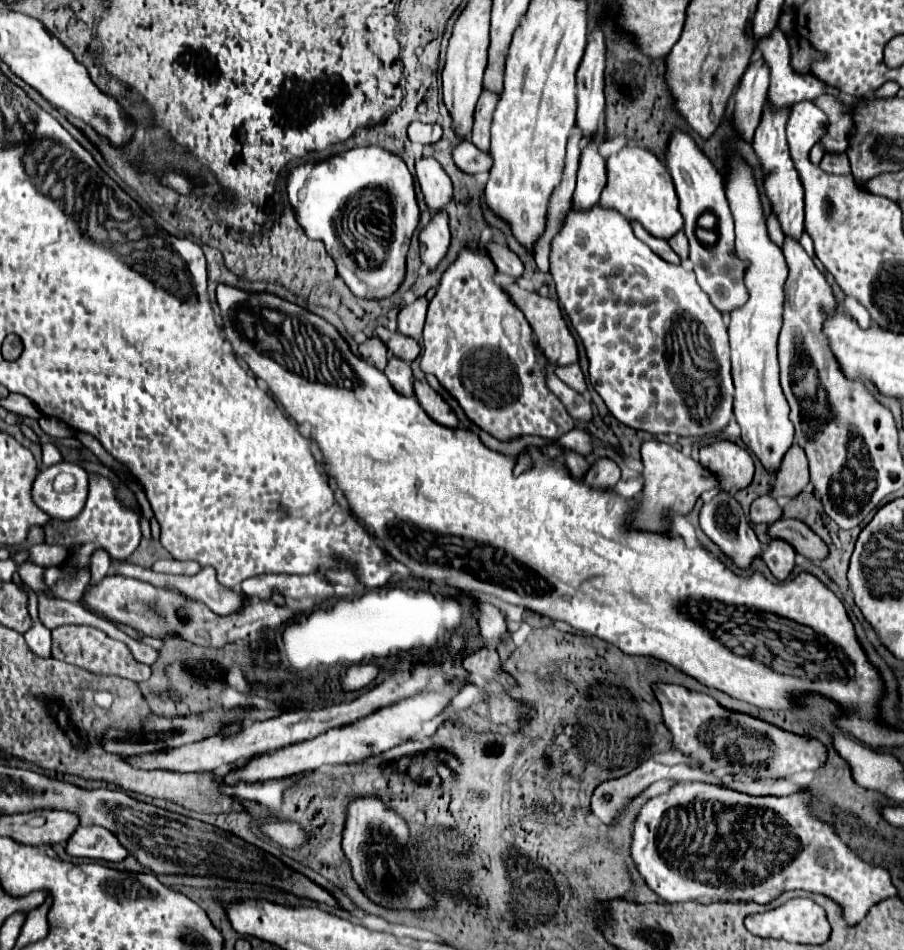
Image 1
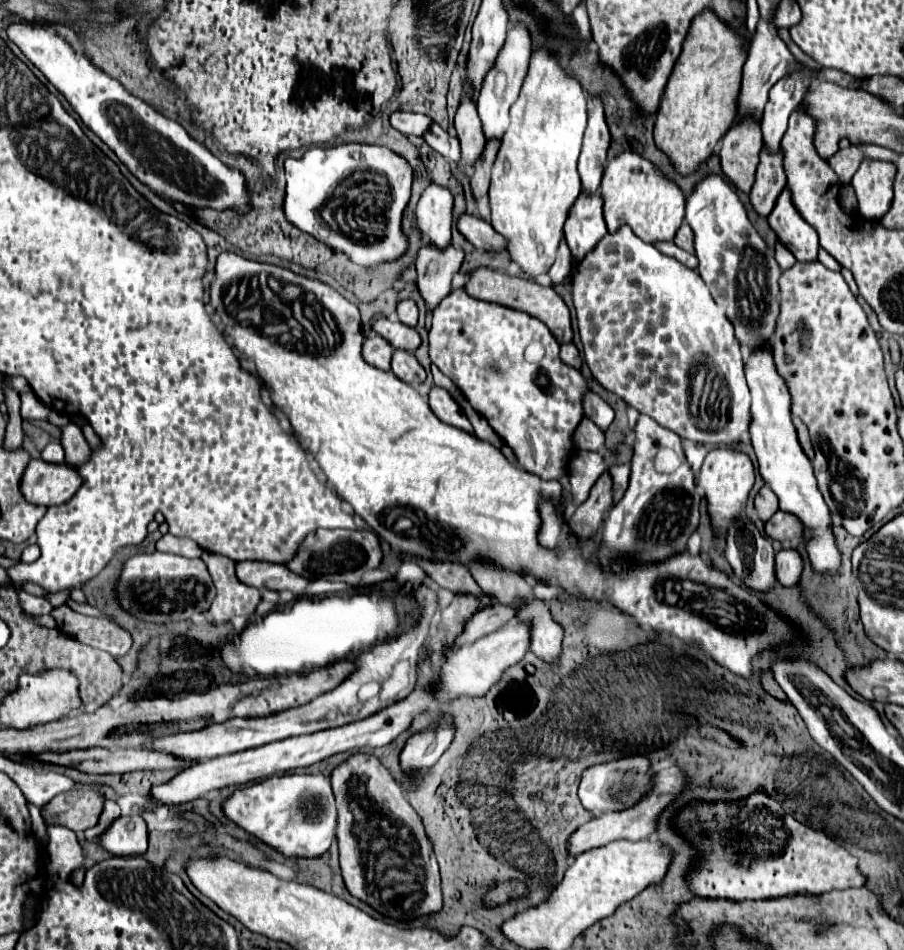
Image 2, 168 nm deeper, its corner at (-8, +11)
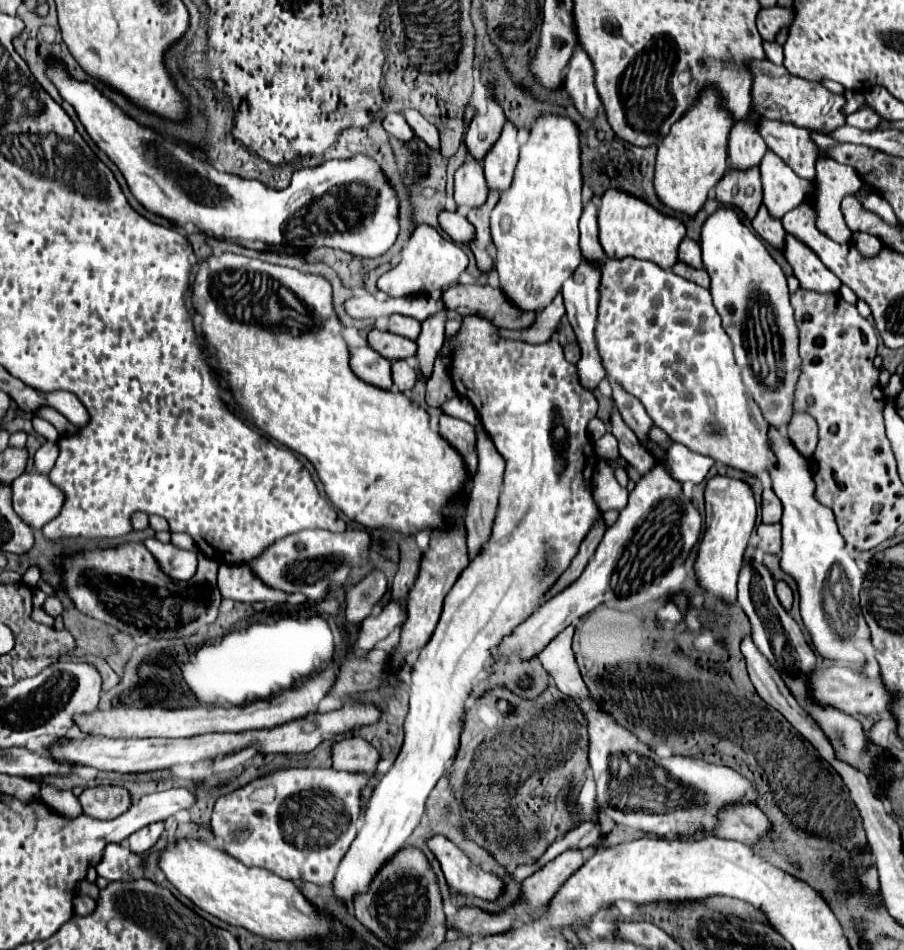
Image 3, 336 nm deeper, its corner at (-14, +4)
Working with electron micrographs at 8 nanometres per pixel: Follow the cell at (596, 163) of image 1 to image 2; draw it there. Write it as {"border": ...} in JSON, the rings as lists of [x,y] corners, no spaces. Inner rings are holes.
{"border":[[[580,193],[578,199],[574,201],[574,205],[570,207],[570,215],[566,219],[566,225],[564,225],[564,235],[566,235],[566,241],[570,245],[570,251],[572,251],[572,271],[570,275],[576,271],[582,255],[586,255],[586,251],[590,251],[598,239],[602,239],[602,235],[606,233],[606,223],[604,223],[604,215],[602,215],[602,197],[600,195],[592,195],[592,193]]]}

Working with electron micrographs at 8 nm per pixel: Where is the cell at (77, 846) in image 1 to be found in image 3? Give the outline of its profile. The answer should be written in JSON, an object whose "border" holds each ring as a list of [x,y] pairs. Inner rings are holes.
{"border":[[[154,822],[152,826],[144,826],[144,830],[138,830],[136,834],[132,834],[130,852],[140,854],[140,852],[150,850],[156,844],[156,840],[160,838],[162,830],[164,830],[164,822]]]}

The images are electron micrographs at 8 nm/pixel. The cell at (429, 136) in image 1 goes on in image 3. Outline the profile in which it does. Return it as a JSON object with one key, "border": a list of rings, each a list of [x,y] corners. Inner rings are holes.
{"border":[[[386,114],[386,118],[382,120],[382,126],[392,138],[398,138],[402,142],[408,142],[408,140],[414,138],[412,128],[404,122],[402,114]]]}

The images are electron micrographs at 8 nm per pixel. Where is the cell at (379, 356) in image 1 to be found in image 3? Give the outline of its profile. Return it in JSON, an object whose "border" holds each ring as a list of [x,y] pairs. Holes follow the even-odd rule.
{"border":[[[366,342],[348,344],[350,350],[350,368],[366,384],[372,384],[382,390],[392,388],[390,380],[390,362],[376,354]]]}

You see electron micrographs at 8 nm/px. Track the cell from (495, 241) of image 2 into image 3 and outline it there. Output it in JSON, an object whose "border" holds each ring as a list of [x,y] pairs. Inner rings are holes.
{"border":[[[442,210],[438,214],[438,224],[458,244],[466,244],[468,240],[472,240],[472,224],[466,220],[462,212]]]}

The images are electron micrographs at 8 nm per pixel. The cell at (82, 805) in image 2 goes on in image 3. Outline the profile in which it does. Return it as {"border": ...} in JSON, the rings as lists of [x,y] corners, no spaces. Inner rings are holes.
{"border":[[[120,786],[86,788],[78,800],[82,804],[84,814],[98,818],[98,820],[118,818],[132,804],[130,792],[126,788],[120,788]]]}

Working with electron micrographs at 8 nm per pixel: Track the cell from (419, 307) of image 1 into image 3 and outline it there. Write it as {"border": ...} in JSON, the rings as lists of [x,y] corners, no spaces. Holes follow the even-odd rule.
{"border":[[[392,314],[388,320],[388,332],[392,334],[400,334],[404,338],[416,340],[420,334],[420,324],[408,316],[400,316],[400,314]]]}

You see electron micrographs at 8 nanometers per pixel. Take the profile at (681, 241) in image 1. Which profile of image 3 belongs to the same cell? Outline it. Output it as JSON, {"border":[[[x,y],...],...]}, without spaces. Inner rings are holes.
{"border":[[[684,238],[678,246],[678,260],[688,264],[688,266],[694,266],[694,268],[700,268],[702,266],[702,254],[700,254],[700,246],[690,240],[690,238]]]}

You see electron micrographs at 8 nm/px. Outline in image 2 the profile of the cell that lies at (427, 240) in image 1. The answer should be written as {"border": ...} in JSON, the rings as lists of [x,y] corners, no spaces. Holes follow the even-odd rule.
{"border":[[[452,243],[444,249],[436,245],[424,245],[418,251],[416,273],[418,273],[418,289],[426,303],[434,309],[438,299],[450,293],[450,283],[456,271],[460,269],[464,259],[464,251],[454,247]]]}

